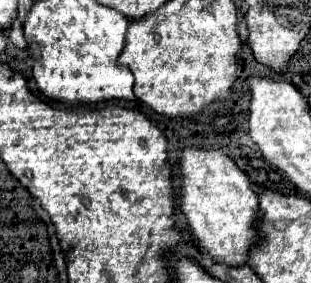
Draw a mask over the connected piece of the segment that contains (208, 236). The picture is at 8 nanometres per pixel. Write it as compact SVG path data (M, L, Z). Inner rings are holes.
M189 145L179 151L179 173L181 173L181 211L189 221L191 231L197 235L199 245L209 251L209 255L225 265L243 265L247 263L247 249L255 243L257 237L257 193L251 189L249 177L235 165L235 161L225 155L221 149L203 149L199 145Z

